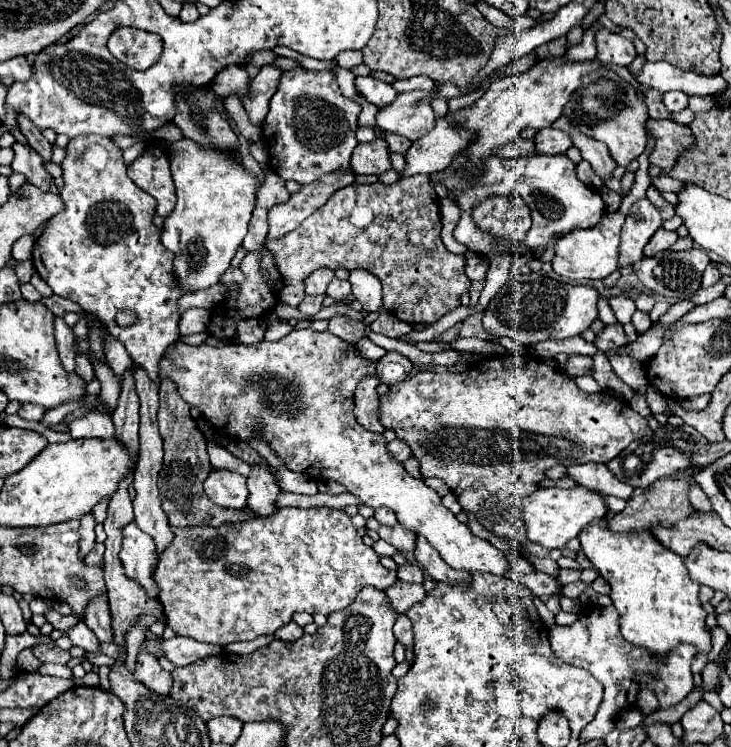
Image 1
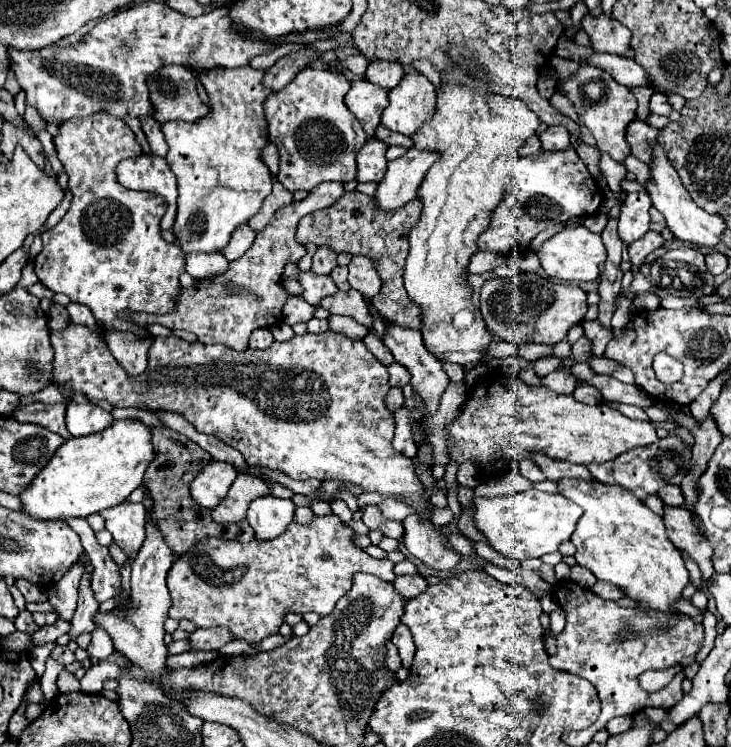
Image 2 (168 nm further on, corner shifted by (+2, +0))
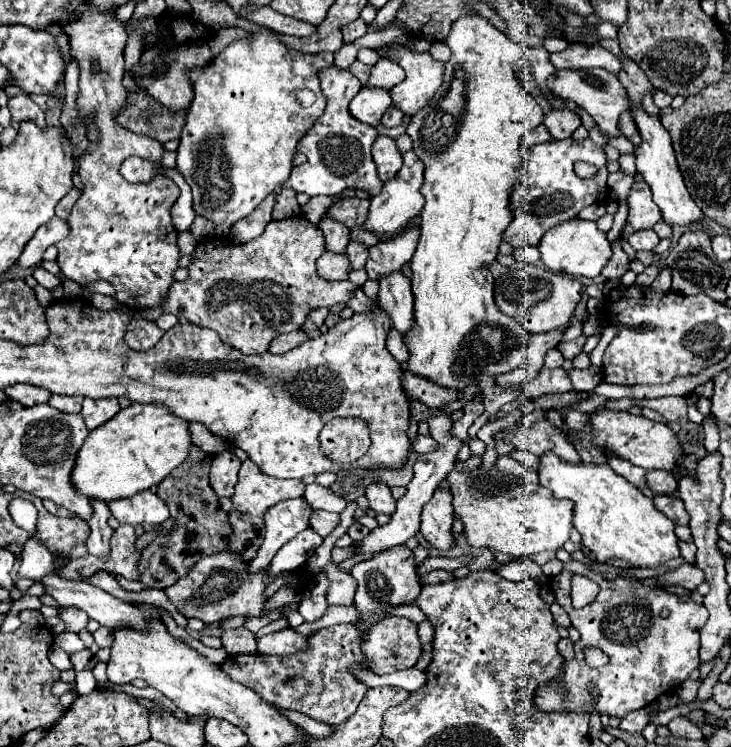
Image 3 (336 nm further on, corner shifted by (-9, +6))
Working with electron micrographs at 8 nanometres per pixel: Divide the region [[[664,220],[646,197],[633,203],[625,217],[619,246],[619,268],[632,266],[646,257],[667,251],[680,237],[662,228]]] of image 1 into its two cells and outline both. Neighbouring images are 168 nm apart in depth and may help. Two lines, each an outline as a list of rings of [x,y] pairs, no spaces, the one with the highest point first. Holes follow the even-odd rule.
[[[646,197],[633,203],[625,217],[619,246],[619,268],[632,266],[646,257],[644,248],[653,234],[662,228],[664,220],[659,211]]]
[[[659,228],[649,243],[645,245],[644,254],[645,257],[653,257],[657,253],[667,251],[671,246],[674,245],[680,239],[676,231],[668,231],[665,228]]]

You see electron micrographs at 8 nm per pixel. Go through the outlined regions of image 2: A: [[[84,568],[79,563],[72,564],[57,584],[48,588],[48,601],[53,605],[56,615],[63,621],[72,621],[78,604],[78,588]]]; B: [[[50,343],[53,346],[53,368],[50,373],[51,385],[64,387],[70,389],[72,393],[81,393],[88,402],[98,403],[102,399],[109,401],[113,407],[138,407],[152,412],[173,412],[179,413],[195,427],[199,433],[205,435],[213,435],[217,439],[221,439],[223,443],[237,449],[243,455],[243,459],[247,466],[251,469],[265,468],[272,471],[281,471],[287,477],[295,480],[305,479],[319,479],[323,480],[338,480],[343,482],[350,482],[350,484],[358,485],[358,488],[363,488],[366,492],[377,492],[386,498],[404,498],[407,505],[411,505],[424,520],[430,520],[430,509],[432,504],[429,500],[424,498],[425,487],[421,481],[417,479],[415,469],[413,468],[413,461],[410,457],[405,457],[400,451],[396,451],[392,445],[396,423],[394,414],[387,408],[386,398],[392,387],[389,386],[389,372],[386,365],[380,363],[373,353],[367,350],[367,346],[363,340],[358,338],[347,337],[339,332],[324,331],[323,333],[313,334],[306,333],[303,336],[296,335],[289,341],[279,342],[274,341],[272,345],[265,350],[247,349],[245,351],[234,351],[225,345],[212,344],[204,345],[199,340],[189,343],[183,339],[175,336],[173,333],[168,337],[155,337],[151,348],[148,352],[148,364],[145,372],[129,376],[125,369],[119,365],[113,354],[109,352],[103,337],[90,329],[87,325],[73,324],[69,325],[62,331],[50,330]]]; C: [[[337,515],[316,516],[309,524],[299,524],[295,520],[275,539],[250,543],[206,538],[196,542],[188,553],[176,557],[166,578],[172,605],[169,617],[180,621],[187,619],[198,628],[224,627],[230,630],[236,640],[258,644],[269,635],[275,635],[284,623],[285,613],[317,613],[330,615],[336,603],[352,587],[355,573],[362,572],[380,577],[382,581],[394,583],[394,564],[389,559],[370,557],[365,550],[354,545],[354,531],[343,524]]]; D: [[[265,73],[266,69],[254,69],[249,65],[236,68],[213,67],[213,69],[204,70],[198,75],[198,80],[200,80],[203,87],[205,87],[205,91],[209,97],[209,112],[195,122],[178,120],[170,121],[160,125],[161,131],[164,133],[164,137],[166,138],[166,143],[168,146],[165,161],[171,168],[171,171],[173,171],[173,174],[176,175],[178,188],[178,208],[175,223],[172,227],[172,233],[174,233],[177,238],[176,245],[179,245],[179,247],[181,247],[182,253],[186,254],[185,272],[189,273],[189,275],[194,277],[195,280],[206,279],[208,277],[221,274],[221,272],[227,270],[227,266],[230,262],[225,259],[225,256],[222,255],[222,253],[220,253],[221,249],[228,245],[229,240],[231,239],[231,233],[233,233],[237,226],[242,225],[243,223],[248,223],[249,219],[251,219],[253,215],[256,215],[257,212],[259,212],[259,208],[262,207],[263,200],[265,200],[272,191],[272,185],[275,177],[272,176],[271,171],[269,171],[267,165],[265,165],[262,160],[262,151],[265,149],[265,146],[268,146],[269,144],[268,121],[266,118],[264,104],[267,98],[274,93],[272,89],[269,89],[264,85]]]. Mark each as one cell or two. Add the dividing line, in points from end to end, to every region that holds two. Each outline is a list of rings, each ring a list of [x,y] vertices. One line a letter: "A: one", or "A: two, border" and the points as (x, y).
A: one
B: one
C: one
D: two, border (219, 252), (217, 250), (206, 252), (193, 251), (186, 254)

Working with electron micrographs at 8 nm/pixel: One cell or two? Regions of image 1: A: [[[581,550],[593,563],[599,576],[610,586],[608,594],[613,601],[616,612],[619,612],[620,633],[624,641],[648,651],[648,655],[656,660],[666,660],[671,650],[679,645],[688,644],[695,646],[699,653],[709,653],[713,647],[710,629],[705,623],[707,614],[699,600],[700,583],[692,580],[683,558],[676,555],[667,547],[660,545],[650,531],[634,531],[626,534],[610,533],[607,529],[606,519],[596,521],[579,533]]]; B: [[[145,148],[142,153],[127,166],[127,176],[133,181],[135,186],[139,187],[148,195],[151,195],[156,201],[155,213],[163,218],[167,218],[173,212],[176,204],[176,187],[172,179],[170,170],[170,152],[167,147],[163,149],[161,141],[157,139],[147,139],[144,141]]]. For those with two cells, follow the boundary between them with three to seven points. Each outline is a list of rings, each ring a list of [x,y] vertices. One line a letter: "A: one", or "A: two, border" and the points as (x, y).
A: one
B: one

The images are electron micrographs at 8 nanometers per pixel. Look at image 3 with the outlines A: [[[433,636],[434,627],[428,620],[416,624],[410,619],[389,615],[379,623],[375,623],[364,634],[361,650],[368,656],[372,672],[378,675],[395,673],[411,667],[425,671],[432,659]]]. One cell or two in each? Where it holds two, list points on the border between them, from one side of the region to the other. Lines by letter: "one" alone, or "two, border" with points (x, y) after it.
A: two, border (417, 624), (416, 632), (420, 643), (420, 653), (414, 666)

